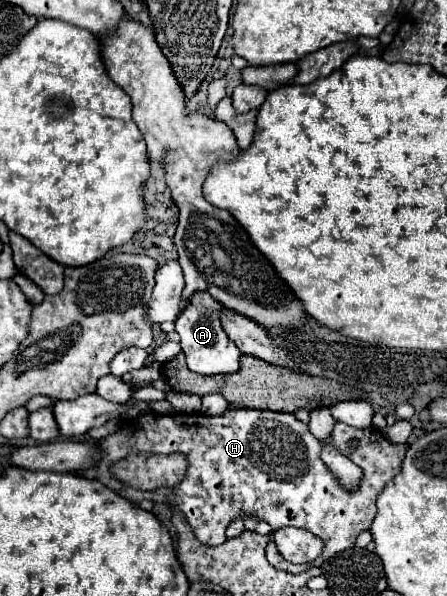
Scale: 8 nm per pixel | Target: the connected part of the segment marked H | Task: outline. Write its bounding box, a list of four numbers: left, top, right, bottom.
[79,408,407,574]

